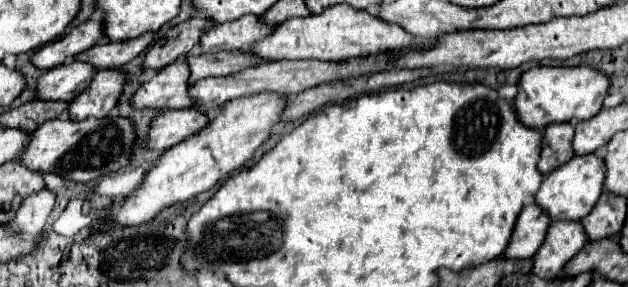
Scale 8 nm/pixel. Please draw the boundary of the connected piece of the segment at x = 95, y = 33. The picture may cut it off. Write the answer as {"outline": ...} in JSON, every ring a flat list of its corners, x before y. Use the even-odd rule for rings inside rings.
{"outline":[[87,20,75,28,71,28,67,34,57,38,55,42,39,48,31,62,37,68,49,70,55,66,61,66,65,62,71,62,77,54,85,52,87,48,103,42,103,20]]}

